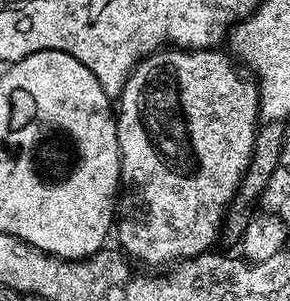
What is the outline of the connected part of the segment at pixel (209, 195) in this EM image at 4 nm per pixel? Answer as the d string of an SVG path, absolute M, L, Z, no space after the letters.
M162 47L157 52L150 53L148 57L142 57L138 61L137 66L131 71L131 75L123 87L119 98L121 106L118 104L115 109L117 138L119 139L119 151L121 152L120 188L123 193L129 196L129 205L133 208L133 213L125 213L122 217L120 214L116 218L115 237L117 233L117 241L121 244L119 246L120 252L134 262L142 261L145 265L165 265L161 267L169 267L182 259L198 257L201 253L208 253L216 246L213 244L218 244L221 222L225 219L225 210L228 209L231 199L236 195L239 183L247 171L251 151L253 150L253 140L259 128L257 85L236 64L233 66L229 62L230 54L228 52L225 54L220 53L221 51L217 47L211 49Z

